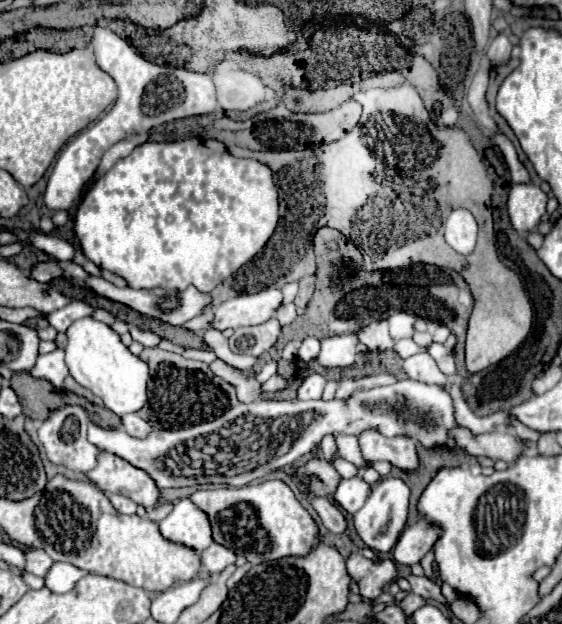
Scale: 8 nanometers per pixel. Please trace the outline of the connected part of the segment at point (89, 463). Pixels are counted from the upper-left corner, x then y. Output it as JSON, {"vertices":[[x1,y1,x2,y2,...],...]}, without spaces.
{"vertices":[[62,406,54,410,46,420,42,420,38,426,38,438,46,450,48,460,52,464,60,464,76,472,90,472,96,466,96,456,100,454,100,450,88,444,86,428,88,428,88,414,80,406]]}

